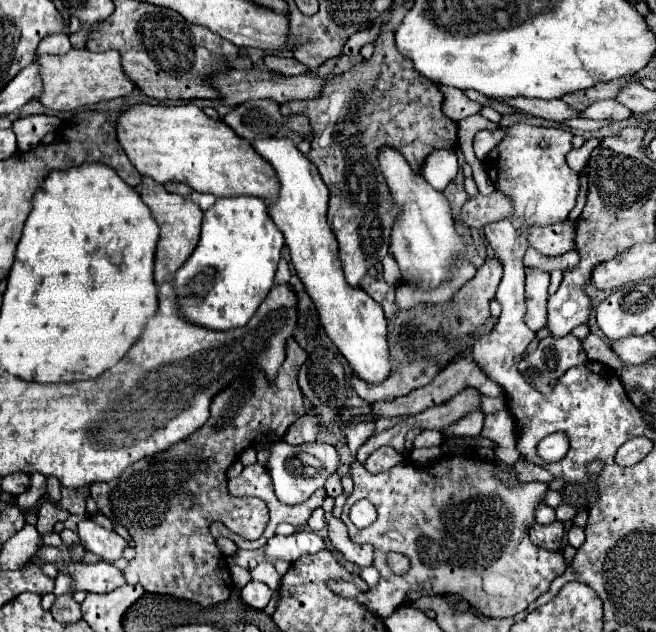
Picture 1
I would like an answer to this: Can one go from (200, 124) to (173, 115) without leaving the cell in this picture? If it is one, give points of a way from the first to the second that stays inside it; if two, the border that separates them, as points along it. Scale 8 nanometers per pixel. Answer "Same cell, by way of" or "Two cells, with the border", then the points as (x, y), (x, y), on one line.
Same cell, by way of (188, 115)

